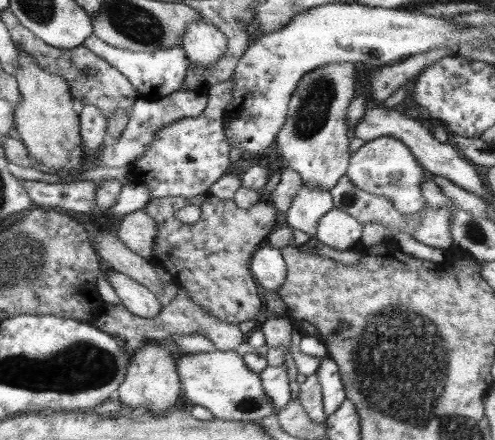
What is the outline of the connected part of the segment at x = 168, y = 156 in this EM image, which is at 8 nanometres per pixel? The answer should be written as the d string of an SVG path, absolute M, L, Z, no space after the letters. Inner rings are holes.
M232 79L212 86L209 92L208 102L203 113L196 118L183 118L178 122L173 122L158 131L154 135L152 144L146 149L142 158L137 158L132 163L132 179L138 184L145 184L150 191L152 198L161 199L168 196L182 196L182 198L192 198L198 194L208 193L212 186L224 173L229 171L231 160L228 159L230 149L229 142L224 136L224 112L231 105L232 89L235 82Z

